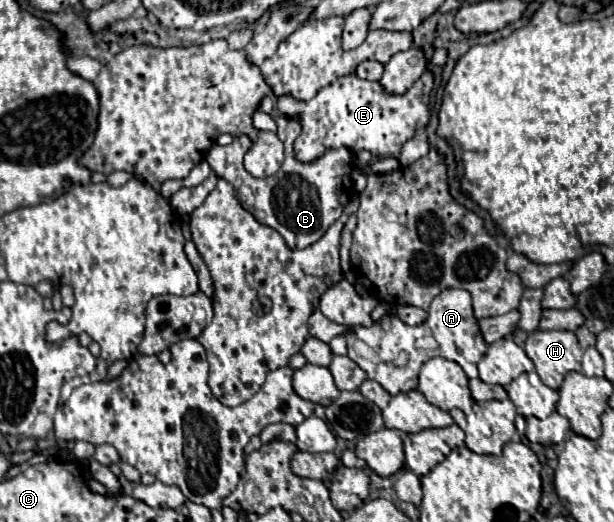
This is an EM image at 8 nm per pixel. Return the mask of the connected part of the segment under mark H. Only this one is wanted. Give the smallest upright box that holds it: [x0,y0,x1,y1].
[524,331,582,389]

